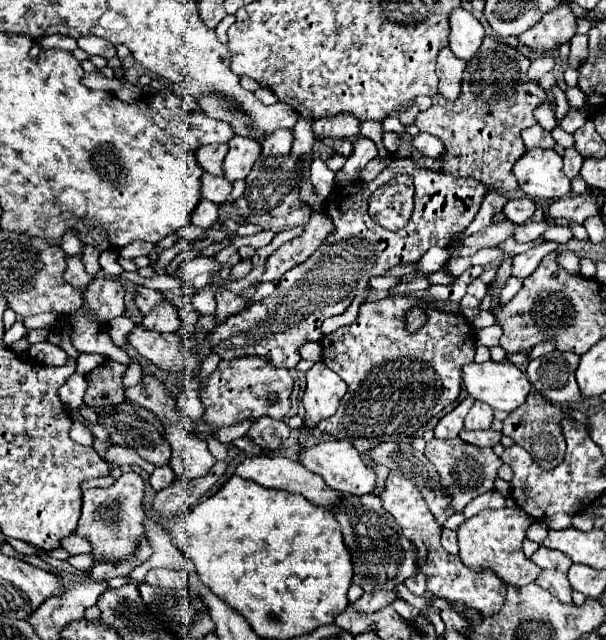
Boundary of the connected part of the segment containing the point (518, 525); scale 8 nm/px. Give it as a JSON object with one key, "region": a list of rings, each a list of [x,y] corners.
{"region":[[[503,508],[503,510],[483,510],[475,518],[469,518],[465,524],[459,526],[459,558],[471,570],[493,570],[497,578],[501,578],[507,586],[525,586],[533,582],[541,568],[529,562],[523,554],[523,540],[525,530],[531,524],[531,516],[521,508]]]}

